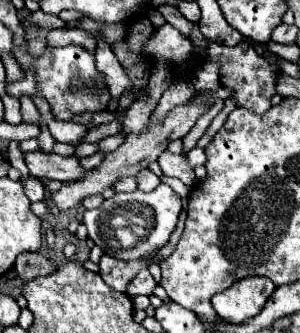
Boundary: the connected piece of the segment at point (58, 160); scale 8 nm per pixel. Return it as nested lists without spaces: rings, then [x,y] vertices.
[[[42,150],[36,152],[24,152],[24,162],[34,178],[48,178],[48,180],[60,180],[60,182],[74,182],[88,172],[80,166],[78,158],[74,156],[58,156],[48,154]]]

